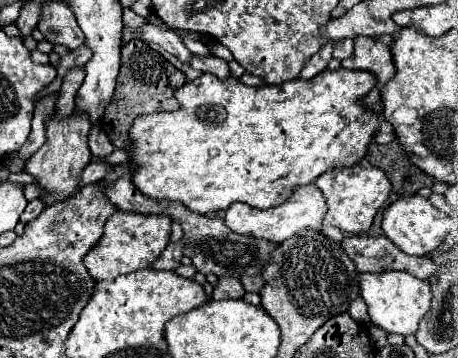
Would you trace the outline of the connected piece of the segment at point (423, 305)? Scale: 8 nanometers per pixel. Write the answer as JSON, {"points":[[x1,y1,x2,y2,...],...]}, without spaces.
{"points":[[384,271,384,273,362,273,360,275,360,297,368,305,368,315,374,325,388,333,410,335,418,331,420,319,428,313,432,291,428,281,420,281,404,271]]}

